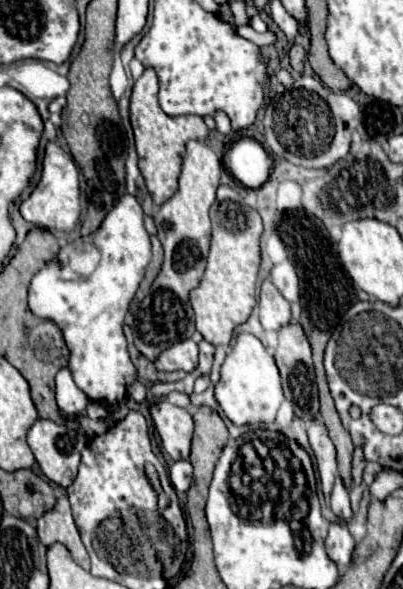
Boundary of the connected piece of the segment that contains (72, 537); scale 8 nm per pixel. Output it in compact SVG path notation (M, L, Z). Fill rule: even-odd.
M68 496L58 498L56 506L38 518L38 536L44 546L52 546L56 542L64 544L70 550L76 564L80 564L84 570L90 570L88 552L86 552L86 548L80 540L80 534L74 526Z

